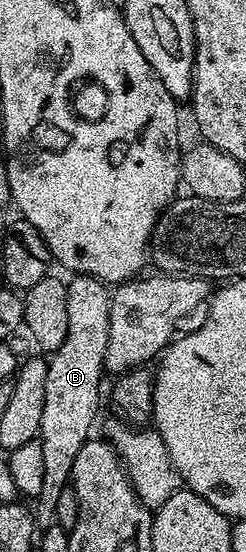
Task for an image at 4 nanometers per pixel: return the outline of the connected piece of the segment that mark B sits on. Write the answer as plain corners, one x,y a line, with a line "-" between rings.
73,276
67,282
66,311
69,328
58,351
47,358
46,400
42,403
39,441
42,443
42,491
34,501
34,516
41,530
56,524
58,495
69,488
74,458
88,440
100,413
100,380
106,377
104,360
110,339
109,286
97,277

